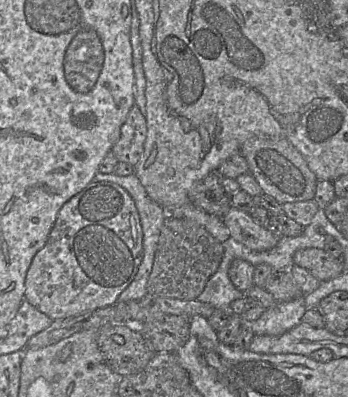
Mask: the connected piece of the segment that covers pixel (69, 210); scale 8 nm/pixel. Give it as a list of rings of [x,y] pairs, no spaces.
[[[92,181],[60,209],[45,246],[34,256],[25,279],[24,298],[52,320],[77,316],[118,302],[143,259],[143,231],[130,194],[109,181]]]

